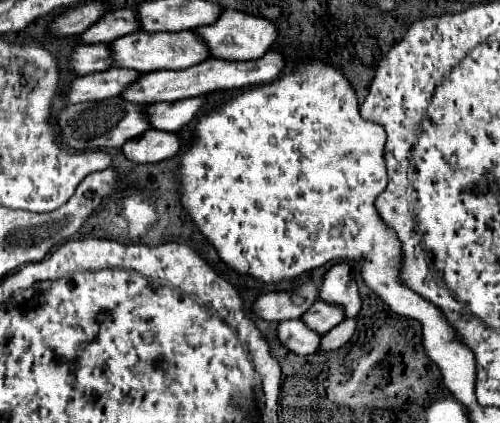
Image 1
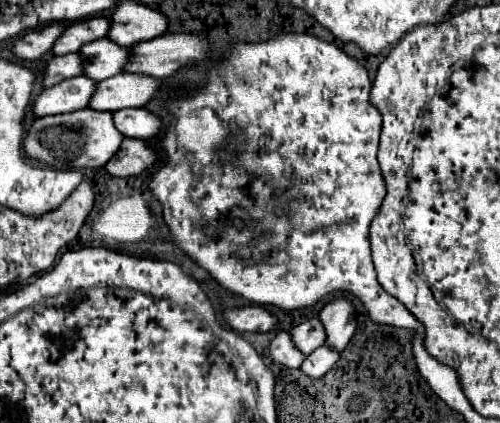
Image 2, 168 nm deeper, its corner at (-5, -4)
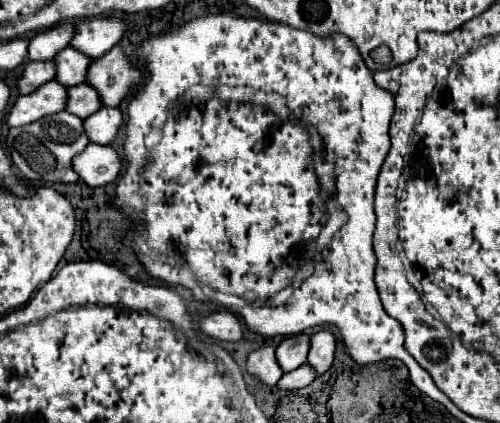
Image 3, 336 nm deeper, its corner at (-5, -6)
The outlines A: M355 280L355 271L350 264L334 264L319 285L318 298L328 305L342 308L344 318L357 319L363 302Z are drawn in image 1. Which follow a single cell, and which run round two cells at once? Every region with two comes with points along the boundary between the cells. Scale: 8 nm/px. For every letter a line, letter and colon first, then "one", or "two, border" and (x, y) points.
A: one

